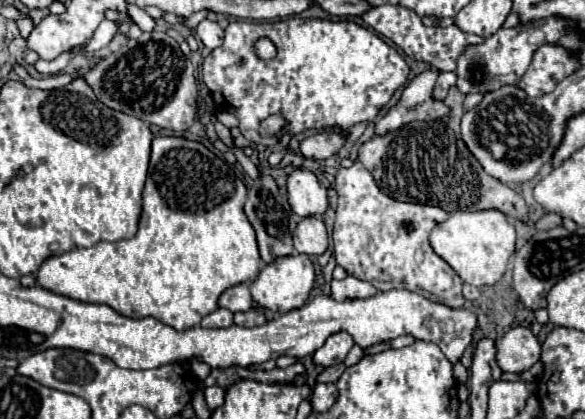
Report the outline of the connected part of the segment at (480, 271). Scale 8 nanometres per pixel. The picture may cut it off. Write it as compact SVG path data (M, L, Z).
M499 210L453 212L431 230L429 242L435 254L441 256L463 282L473 286L491 286L501 280L509 258L515 252L515 228L505 214L499 214Z

